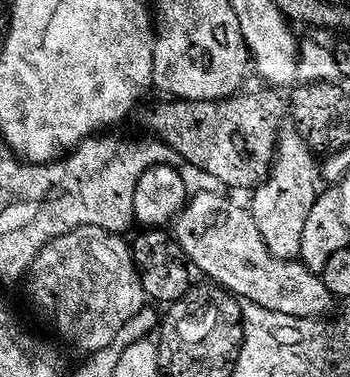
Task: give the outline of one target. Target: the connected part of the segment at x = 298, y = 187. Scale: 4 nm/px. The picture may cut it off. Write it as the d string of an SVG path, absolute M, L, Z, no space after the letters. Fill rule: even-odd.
M282 130L278 134L269 173L264 181L252 188L253 200L247 203L247 210L253 216L255 229L259 231L263 245L277 259L298 258L303 223L319 194L314 152L304 138L296 130L293 131Z

